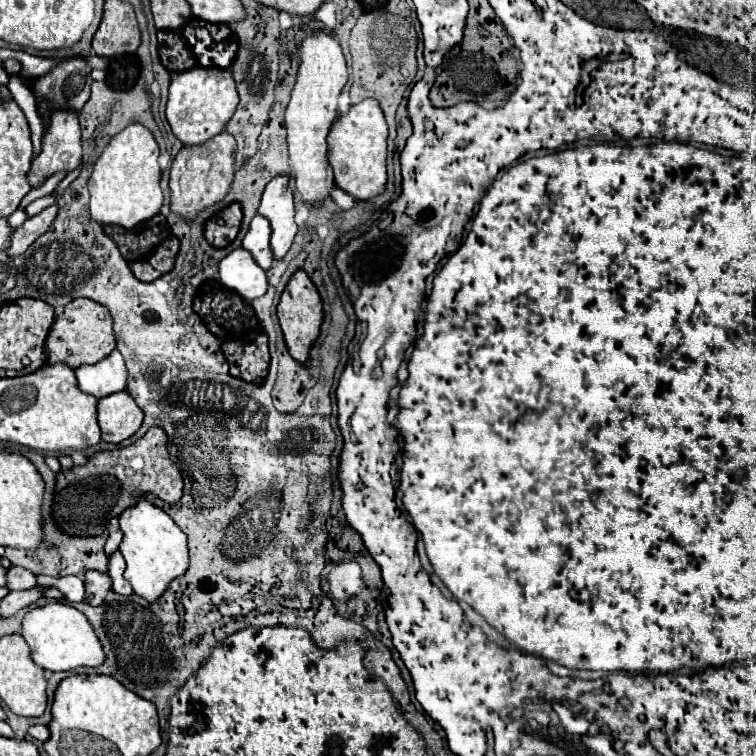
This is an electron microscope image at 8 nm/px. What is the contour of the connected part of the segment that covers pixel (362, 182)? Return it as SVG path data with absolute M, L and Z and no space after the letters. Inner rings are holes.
M365 99L359 105L353 105L347 115L341 115L333 123L333 129L329 131L329 163L333 167L337 187L349 193L355 201L369 201L385 191L385 185L387 185L385 157L387 157L387 123L377 101Z

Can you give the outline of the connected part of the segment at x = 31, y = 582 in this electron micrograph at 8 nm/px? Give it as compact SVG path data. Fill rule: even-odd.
M11 567L7 571L7 587L9 589L33 589L37 585L37 577L21 567Z

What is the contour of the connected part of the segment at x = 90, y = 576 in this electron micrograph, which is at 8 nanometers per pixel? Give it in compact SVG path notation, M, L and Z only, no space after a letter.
M87 571L85 573L87 603L103 605L103 601L105 601L109 591L111 591L111 577L109 577L109 573L97 573L97 571Z

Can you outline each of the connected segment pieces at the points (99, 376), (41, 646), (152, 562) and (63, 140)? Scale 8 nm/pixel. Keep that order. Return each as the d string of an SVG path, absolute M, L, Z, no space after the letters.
M115 349L107 359L95 365L79 367L77 383L85 393L97 399L125 391L127 389L127 367L125 367L123 355Z
M49 603L29 609L23 619L23 639L33 649L33 661L47 671L73 671L79 667L97 667L105 661L103 645L89 619L69 603Z
M139 499L135 507L129 507L119 517L123 531L123 543L119 551L127 561L125 579L133 585L133 591L149 603L157 603L169 589L171 581L179 579L189 569L187 535L173 523L173 519L147 499Z
M61 107L51 115L51 127L43 137L43 151L31 163L29 183L39 187L57 171L73 171L81 161L79 113Z

